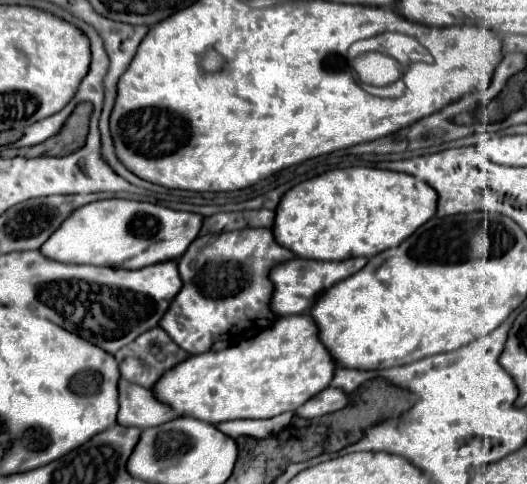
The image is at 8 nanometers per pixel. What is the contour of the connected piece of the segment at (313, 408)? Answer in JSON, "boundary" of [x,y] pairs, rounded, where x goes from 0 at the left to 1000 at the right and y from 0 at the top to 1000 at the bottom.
{"boundary":[[[617,802],[602,818],[594,818],[586,831],[579,831],[564,855],[571,864],[602,864],[636,847],[647,847],[658,839],[658,814],[643,802]]]}

